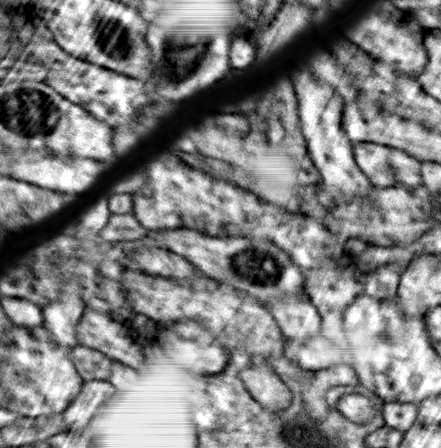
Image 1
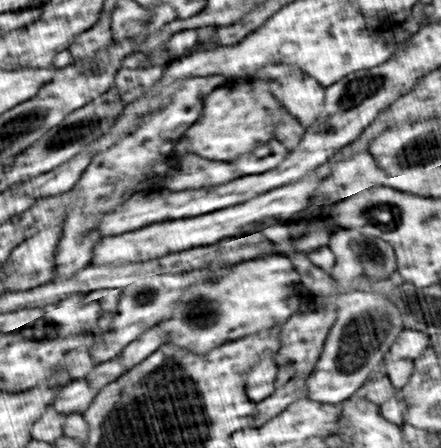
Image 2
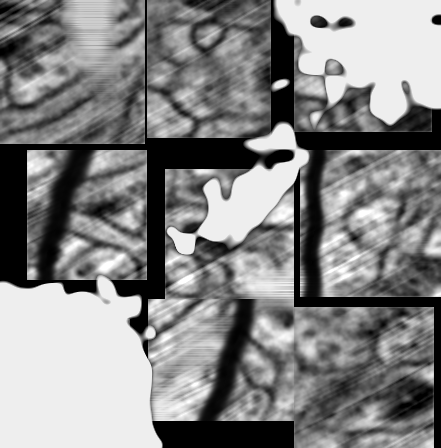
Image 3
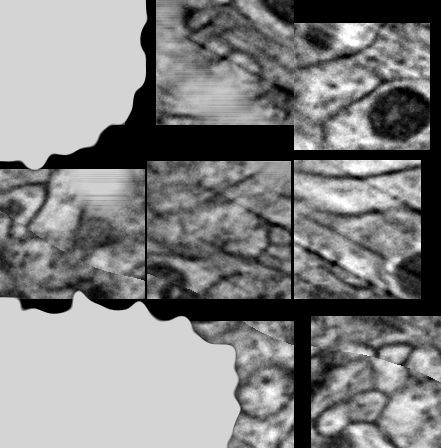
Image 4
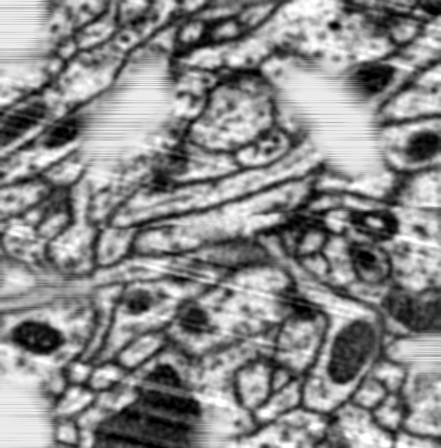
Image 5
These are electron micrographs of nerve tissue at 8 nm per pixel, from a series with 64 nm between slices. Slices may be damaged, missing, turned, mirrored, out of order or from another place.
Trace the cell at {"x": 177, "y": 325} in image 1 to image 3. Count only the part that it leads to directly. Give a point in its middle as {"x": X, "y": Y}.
{"x": 373, "y": 223}

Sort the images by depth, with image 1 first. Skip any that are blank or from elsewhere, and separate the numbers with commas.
1, 4, 3, 5, 2

